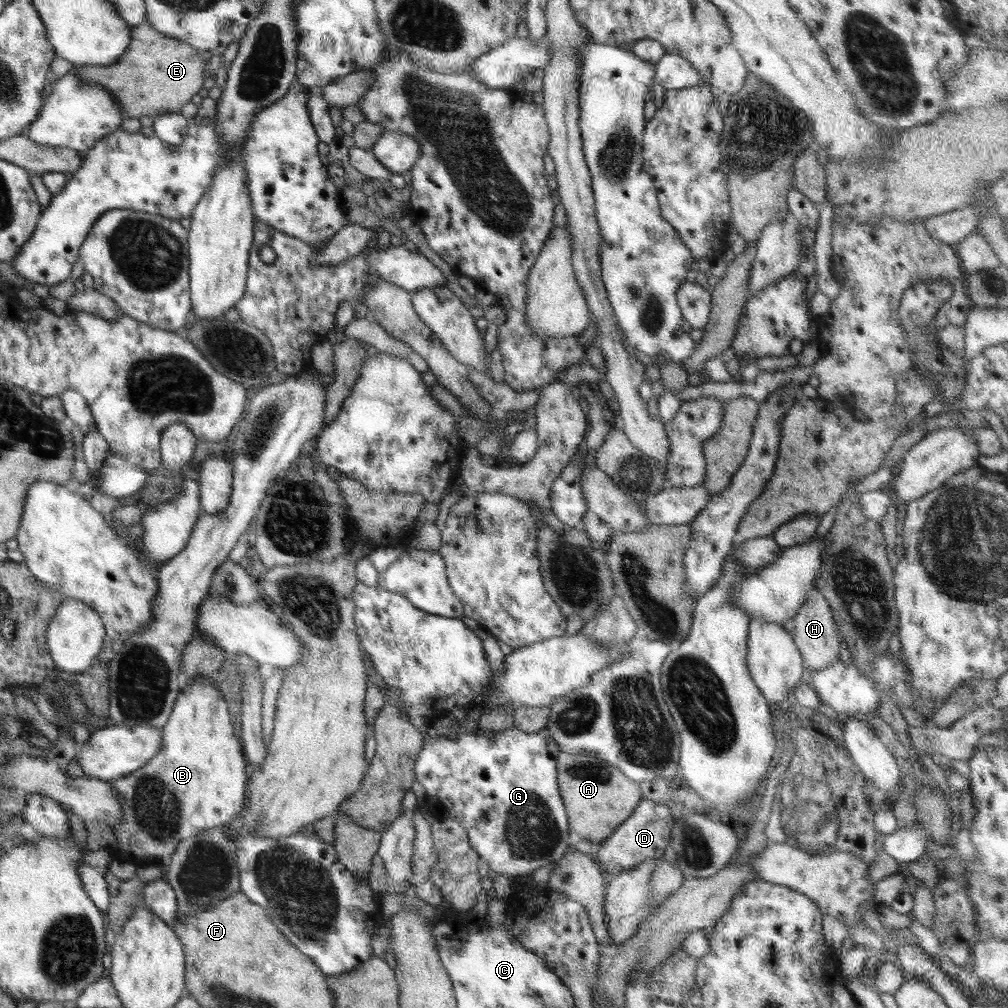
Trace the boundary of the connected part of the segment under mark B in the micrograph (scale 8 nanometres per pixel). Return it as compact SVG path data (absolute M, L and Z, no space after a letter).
M200 675L181 690L173 710L161 729L159 753L127 777L112 781L123 803L123 821L110 829L115 834L117 847L108 851L113 859L129 860L138 865L154 863L175 853L180 842L195 837L200 831L228 825L244 806L250 772L240 740L235 736L226 699L214 686L215 676Z

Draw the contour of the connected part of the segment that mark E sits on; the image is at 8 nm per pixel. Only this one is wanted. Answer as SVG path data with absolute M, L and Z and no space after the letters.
M148 21L134 28L131 46L114 65L74 65L72 71L84 81L94 81L115 94L123 106L123 118L148 115L156 118L162 113L181 112L204 82L204 70L209 62L192 45L165 36Z

